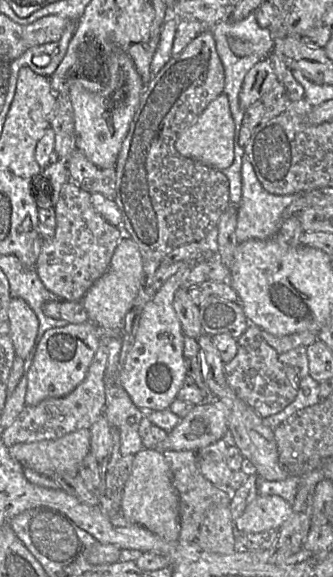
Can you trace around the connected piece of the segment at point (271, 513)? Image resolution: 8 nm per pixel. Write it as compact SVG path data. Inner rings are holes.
M259 495L235 521L239 533L279 530L293 514L292 504L278 495Z

